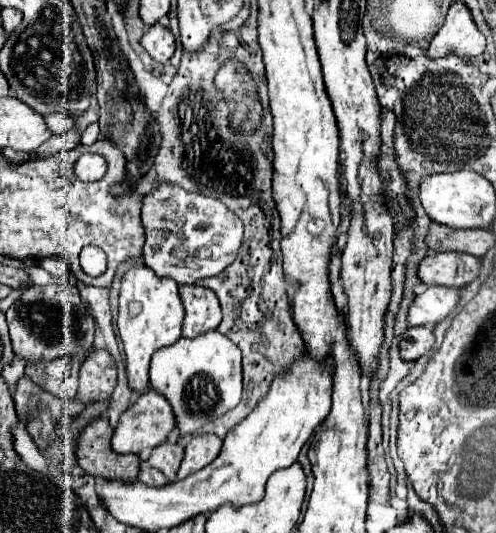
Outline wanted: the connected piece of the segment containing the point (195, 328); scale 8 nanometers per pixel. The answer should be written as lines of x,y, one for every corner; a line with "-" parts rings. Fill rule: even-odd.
181,285
179,297
185,307
183,337
197,337
209,329
217,329
221,307
217,295
201,285

